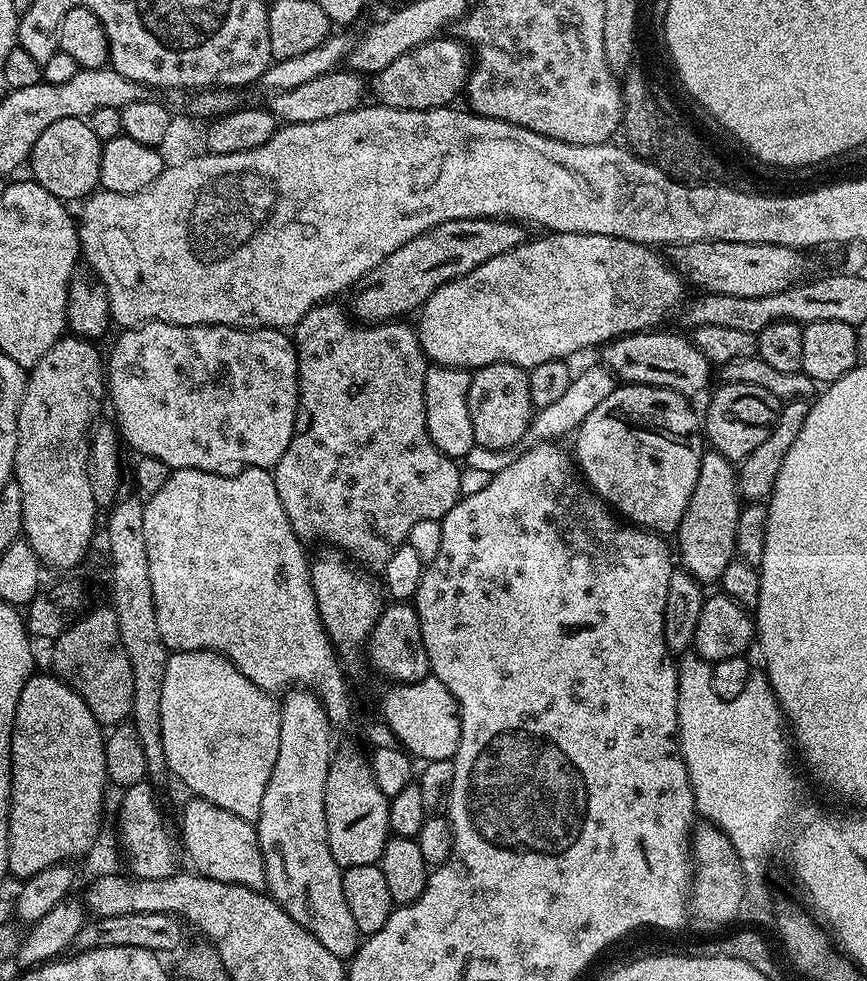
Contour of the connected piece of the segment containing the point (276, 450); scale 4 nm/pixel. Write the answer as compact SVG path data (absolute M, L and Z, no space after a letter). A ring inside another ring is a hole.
M151 320L149 324L139 324L137 328L123 329L119 334L121 336L117 338L112 353L106 356L106 396L110 404L112 400L112 408L116 411L114 424L127 447L129 444L140 456L166 462L169 470L193 468L203 472L220 472L227 469L224 468L227 464L275 469L282 454L286 454L286 446L290 446L298 410L298 358L293 337L287 331L278 328L231 328L225 324L178 326Z

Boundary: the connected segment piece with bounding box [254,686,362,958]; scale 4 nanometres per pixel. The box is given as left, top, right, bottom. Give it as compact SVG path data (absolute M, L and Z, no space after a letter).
M296 686L284 698L280 704L278 762L274 762L266 794L262 794L260 817L254 822L266 870L266 892L330 954L350 958L362 940L342 894L342 869L334 862L326 838L324 799L326 774L334 755L334 729L315 691Z

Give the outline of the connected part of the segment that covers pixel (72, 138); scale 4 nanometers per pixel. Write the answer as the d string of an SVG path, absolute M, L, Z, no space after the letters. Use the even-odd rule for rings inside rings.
M62 118L46 126L46 130L42 130L42 138L34 142L30 157L31 179L50 190L50 194L54 194L59 200L83 201L97 191L103 149L103 143L98 134L90 130L87 119Z

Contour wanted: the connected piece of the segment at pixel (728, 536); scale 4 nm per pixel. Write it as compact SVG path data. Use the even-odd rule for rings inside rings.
M705 451L698 482L694 482L694 494L690 494L690 506L686 506L686 514L682 514L680 527L674 533L680 547L679 563L701 586L720 581L726 566L736 556L738 514L742 507L740 491L736 488L737 471L737 465L722 454Z

